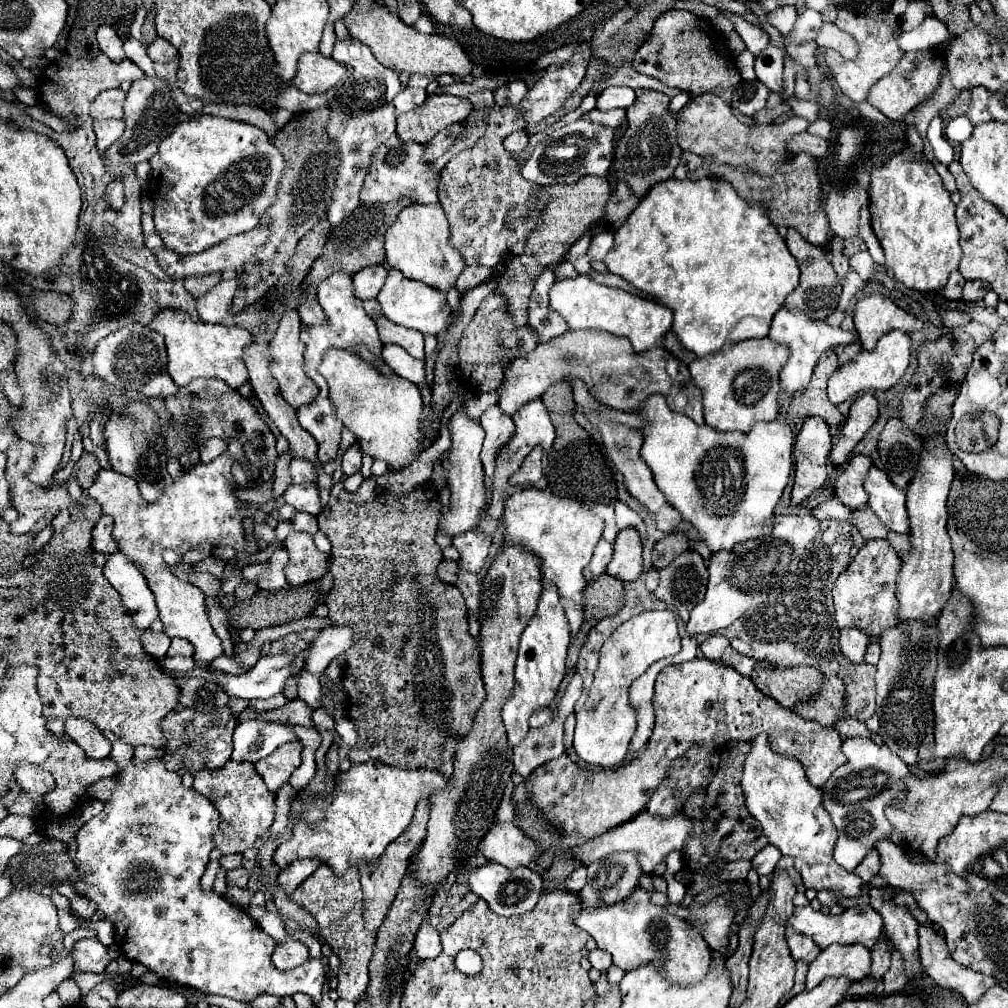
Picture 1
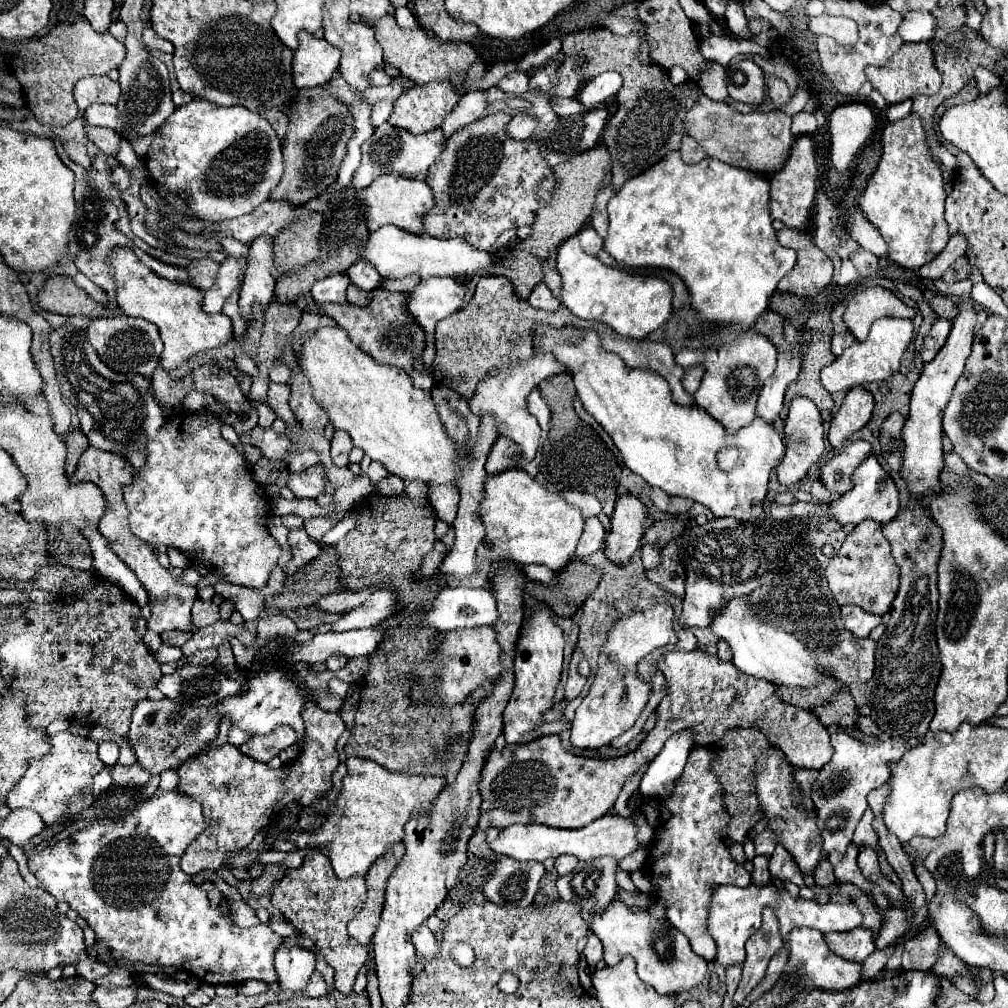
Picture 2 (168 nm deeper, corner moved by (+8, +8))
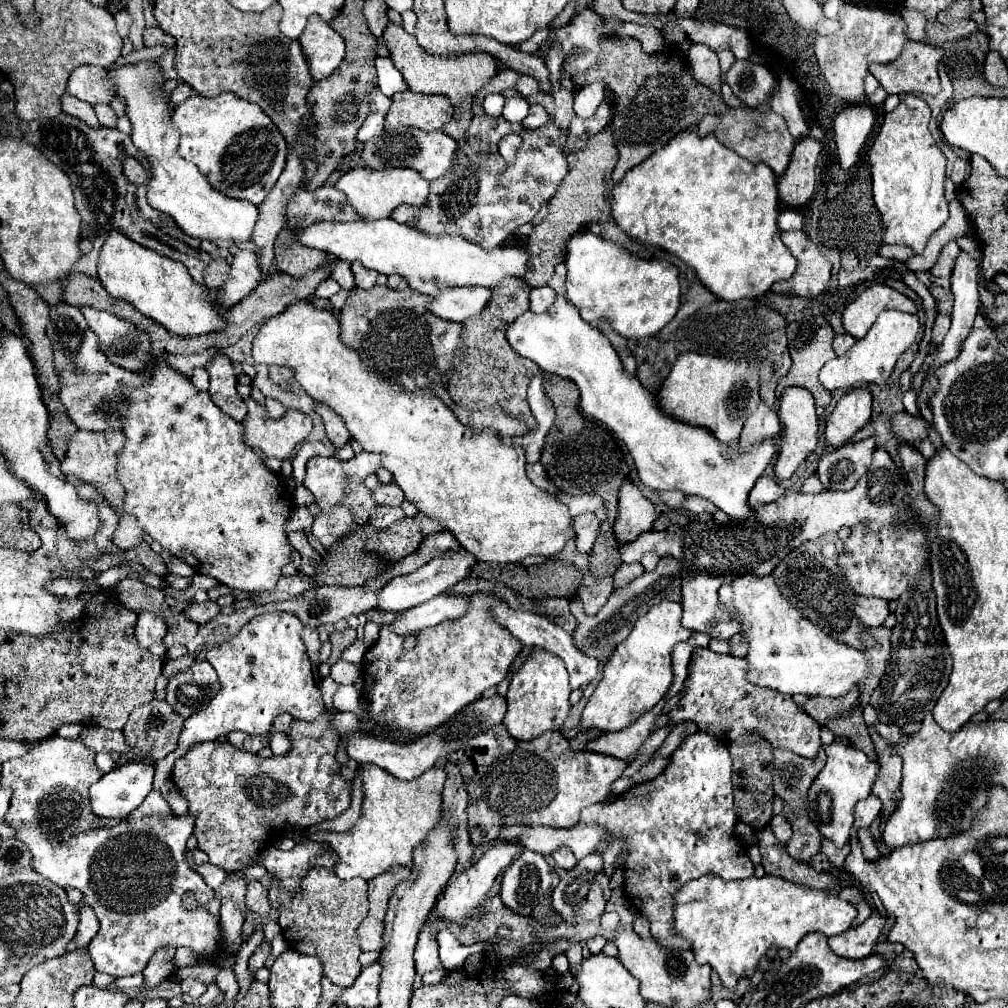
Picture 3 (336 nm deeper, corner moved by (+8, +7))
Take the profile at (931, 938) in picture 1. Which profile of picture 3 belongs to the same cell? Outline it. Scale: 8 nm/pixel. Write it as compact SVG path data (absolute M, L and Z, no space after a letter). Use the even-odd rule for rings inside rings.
M870 726L870 736L876 744L876 752L878 752L878 764L880 764L880 774L874 782L872 794L876 794L882 804L884 804L884 812L886 816L894 812L896 804L894 800L894 792L900 788L900 778L902 778L902 758L896 752L896 748L882 738L872 726Z

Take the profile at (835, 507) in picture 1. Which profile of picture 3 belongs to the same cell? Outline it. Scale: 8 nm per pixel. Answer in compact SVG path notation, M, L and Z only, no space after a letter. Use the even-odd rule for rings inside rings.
M762 476L760 480L756 480L754 484L754 490L748 494L748 502L752 508L760 506L760 504L766 504L766 502L772 502L772 500L778 500L784 496L784 488L780 488L772 478L768 476Z

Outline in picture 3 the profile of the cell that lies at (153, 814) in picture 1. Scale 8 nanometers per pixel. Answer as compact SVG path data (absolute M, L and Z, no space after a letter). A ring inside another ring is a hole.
M190 814L186 816L148 816L134 822L118 822L112 828L98 828L84 834L72 836L72 840L60 844L58 848L52 848L48 838L38 830L38 826L26 826L16 836L28 844L32 850L32 868L46 876L50 882L66 888L74 886L84 894L86 904L90 904L98 916L100 930L90 942L88 950L92 956L92 962L98 972L106 972L114 978L118 976L132 976L140 974L146 968L146 962L160 946L188 946L196 954L202 956L214 956L220 948L220 922L216 916L208 912L208 902L214 896L214 890L206 886L202 876L190 868L190 864L184 858L186 852L186 840L190 838L194 830L194 818ZM28 828L36 828L36 838L24 838ZM184 892L196 892L196 898L200 900L200 908L186 910L182 906L182 894Z

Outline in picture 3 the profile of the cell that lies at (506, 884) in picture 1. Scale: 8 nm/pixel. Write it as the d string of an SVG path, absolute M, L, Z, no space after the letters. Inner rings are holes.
M524 850L504 872L500 898L514 912L528 916L534 906L548 896L560 882L560 876L542 854Z

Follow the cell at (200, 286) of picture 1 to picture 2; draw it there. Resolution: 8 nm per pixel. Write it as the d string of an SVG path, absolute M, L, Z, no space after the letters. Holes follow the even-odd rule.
M202 257L190 263L190 267L186 267L188 277L190 277L190 285L194 285L200 291L206 291L212 287L214 283L214 275L218 271L218 263L212 261L210 257Z

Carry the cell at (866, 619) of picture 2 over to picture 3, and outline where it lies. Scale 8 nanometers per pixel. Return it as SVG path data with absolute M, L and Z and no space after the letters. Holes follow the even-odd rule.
M856 596L854 612L860 618L860 622L864 622L864 626L868 626L868 628L882 626L886 616L890 614L886 600L882 600L882 598L868 598L868 596Z

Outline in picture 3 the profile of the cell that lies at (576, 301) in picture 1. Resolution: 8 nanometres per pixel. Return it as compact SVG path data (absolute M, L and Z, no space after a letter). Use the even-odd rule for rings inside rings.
M578 232L570 238L566 268L566 298L594 328L608 324L624 338L646 338L660 332L680 308L680 278L674 264L638 258L592 232Z

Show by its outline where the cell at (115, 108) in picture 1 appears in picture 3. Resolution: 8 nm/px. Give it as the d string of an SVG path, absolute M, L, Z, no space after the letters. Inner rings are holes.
M82 64L72 70L68 78L68 92L78 100L94 104L110 104L114 100L112 82L104 68Z

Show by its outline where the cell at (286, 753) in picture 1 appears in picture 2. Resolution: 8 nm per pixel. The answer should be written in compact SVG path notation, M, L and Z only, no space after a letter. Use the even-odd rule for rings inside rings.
M288 725L276 727L268 735L256 735L248 743L240 747L240 751L260 763L268 763L272 757L278 757L280 751L292 747L296 743L296 731Z

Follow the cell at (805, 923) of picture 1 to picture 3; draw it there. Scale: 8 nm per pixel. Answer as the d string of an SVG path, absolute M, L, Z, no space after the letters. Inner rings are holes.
M708 874L698 880L686 882L682 888L674 892L672 898L674 898L674 928L672 928L674 934L686 938L692 944L696 962L710 964L718 972L724 988L728 988L730 992L736 992L738 980L752 978L760 958L768 952L770 946L796 950L798 942L808 932L822 932L826 936L836 936L848 930L852 920L856 918L856 908L852 906L852 902L840 900L836 894L830 894L828 890L814 890L772 874L764 874L762 878L750 876L744 880L730 880L730 882L722 880L716 874Z

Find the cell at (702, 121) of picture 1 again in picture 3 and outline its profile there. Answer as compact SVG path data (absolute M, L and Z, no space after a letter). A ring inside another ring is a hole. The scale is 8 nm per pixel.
M732 108L720 118L722 122L714 130L714 134L724 146L736 150L740 156L752 162L768 164L776 176L784 174L796 146L796 138L788 134L788 128L784 126L784 118L780 118L776 112L760 112L754 108Z

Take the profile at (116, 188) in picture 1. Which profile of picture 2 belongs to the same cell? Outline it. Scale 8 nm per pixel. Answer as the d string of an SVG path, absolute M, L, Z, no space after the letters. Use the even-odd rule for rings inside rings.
M116 165L116 167L112 169L112 183L114 183L114 187L120 189L120 191L128 189L128 187L130 187L130 173L128 173L122 165Z

